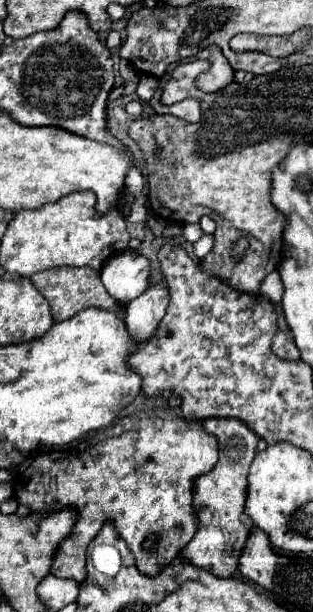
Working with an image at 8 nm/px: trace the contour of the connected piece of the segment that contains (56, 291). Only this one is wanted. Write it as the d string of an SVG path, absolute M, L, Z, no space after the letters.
M61 267L61 269L35 273L29 279L33 281L35 289L41 291L43 297L49 301L55 323L71 318L81 309L85 309L85 307L101 307L101 309L111 311L111 313L121 313L123 311L123 305L119 305L119 301L115 301L105 291L105 287L101 285L99 271L95 271L95 269L85 269L85 267L69 267L69 269L65 269L65 267Z

